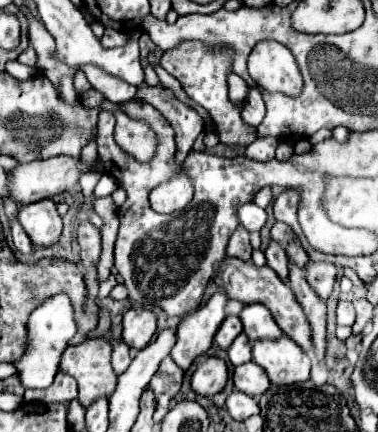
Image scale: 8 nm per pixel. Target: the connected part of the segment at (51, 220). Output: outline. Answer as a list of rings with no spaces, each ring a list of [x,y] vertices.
[[[42,199],[30,205],[24,205],[18,211],[18,221],[34,245],[46,247],[58,241],[62,233],[62,219],[56,211],[52,199]]]

